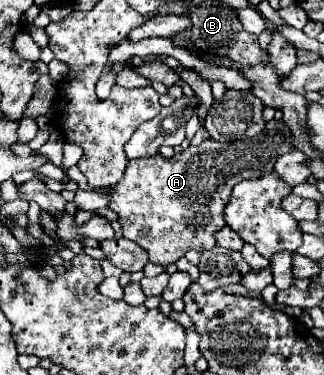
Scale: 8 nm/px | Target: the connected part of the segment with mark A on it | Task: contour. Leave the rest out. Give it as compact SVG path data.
M270 120L262 134L250 140L236 140L236 142L216 142L204 140L200 146L188 146L182 152L176 152L172 158L164 158L160 154L148 158L130 160L122 180L112 186L110 190L110 204L122 224L124 238L134 240L148 252L148 260L154 264L172 264L182 258L190 248L194 250L210 250L214 246L214 234L224 228L224 206L230 198L232 186L236 182L256 178L260 174L268 174L274 168L278 156L288 154L294 150L290 140L290 130L282 120Z

